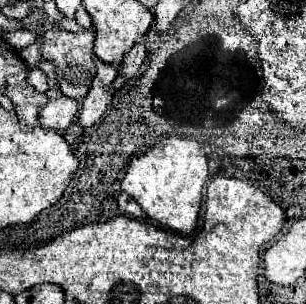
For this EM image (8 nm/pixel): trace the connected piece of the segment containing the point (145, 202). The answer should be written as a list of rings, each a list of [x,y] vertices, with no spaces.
[[[166,136],[148,152],[132,158],[120,188],[128,192],[142,210],[160,226],[192,234],[202,206],[202,188],[208,180],[208,158],[198,140],[182,136]]]

